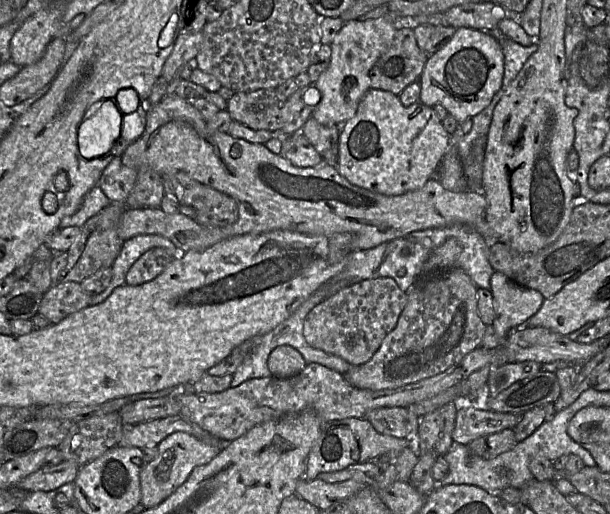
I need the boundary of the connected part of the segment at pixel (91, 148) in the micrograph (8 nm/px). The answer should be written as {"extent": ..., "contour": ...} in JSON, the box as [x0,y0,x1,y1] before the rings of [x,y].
{"extent":[78,99,123,159],"contour":[[[114,99],[102,101],[78,128],[78,148],[86,159],[110,152],[121,136],[123,113]]]}

